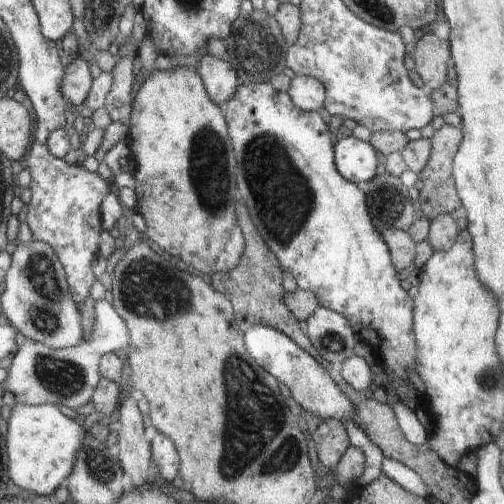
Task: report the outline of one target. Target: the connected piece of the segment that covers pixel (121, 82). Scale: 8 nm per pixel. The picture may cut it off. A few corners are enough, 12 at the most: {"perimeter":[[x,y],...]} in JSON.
{"perimeter":[[119,45],[104,108],[111,121],[127,126],[139,45]]}

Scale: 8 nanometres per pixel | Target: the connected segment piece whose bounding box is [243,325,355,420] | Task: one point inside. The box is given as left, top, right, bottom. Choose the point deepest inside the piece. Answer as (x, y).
(314, 390)

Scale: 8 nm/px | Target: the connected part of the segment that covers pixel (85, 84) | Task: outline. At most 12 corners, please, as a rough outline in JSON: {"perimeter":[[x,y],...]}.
{"perimeter":[[82,59],[66,68],[65,96],[72,105],[88,100],[90,66]]}

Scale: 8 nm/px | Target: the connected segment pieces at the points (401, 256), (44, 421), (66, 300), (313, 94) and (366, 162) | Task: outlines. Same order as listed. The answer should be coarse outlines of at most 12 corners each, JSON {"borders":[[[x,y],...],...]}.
{"borders":[[[388,228],[381,236],[397,272],[414,266],[416,243]],[[16,404],[8,475],[37,496],[70,478],[84,429],[54,405]],[[17,242],[2,315],[54,349],[83,340],[80,307],[47,243]],[[294,76],[287,94],[299,110],[325,107],[324,86],[313,77]],[[352,135],[333,146],[338,173],[370,181],[381,155]]]}

